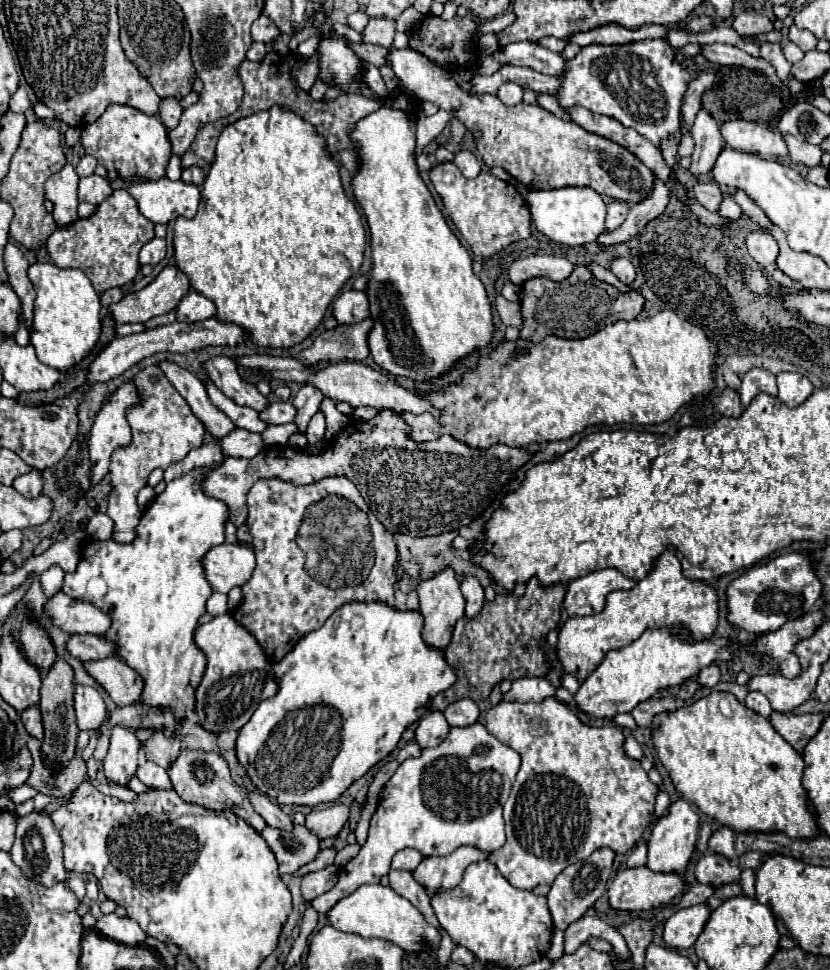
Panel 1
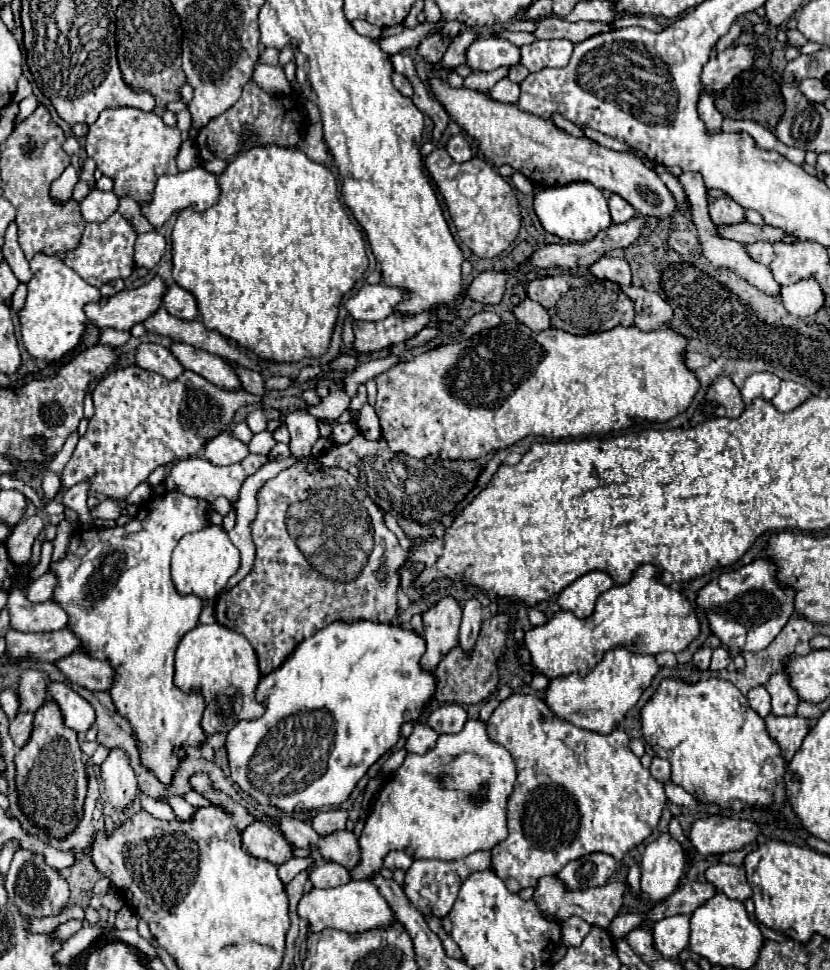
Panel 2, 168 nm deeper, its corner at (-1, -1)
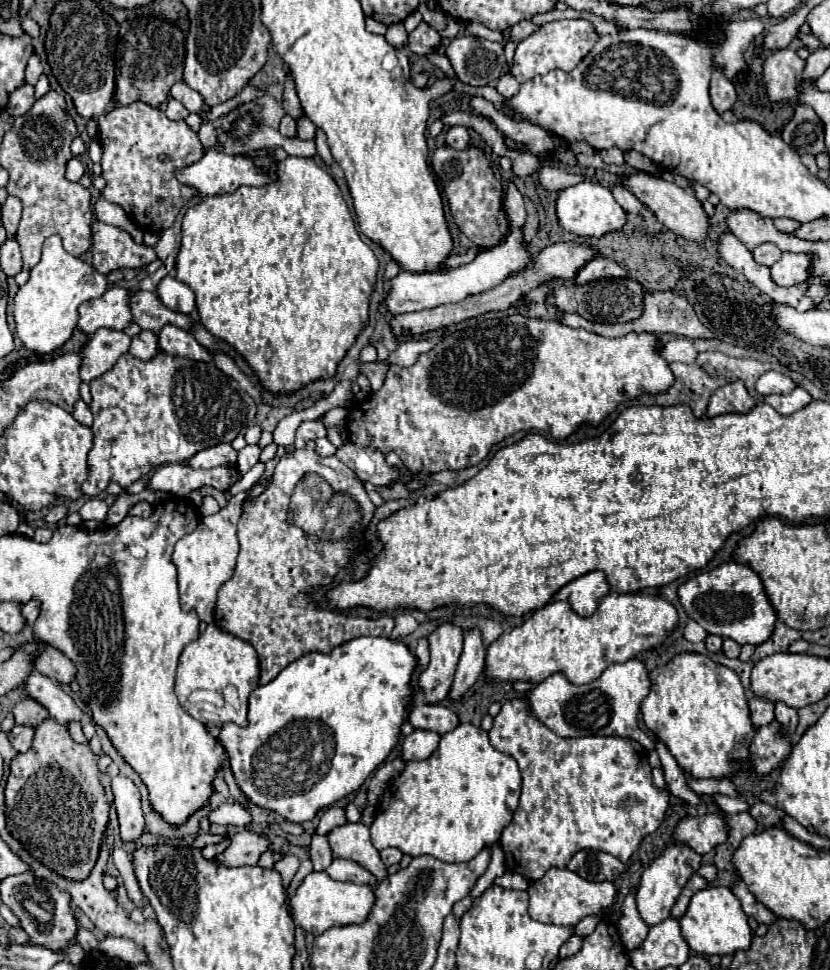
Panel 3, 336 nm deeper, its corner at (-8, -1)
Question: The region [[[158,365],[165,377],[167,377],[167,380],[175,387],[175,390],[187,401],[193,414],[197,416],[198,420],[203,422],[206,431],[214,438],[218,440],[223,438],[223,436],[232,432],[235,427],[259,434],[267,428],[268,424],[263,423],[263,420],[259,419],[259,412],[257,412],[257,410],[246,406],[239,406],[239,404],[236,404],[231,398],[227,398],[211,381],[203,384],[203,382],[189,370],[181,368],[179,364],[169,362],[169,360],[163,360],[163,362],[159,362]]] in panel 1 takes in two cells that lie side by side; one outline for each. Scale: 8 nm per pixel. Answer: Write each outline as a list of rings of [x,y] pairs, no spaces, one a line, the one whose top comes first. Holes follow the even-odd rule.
[[[163,360],[158,365],[175,390],[187,401],[193,414],[203,422],[206,431],[214,438],[219,440],[235,429],[227,415],[211,403],[205,384],[197,376],[169,360]]]
[[[211,381],[206,382],[205,389],[211,403],[219,408],[221,412],[225,413],[235,427],[259,434],[267,428],[268,424],[263,423],[263,420],[259,419],[259,412],[257,410],[246,406],[239,406],[231,398],[227,398]]]

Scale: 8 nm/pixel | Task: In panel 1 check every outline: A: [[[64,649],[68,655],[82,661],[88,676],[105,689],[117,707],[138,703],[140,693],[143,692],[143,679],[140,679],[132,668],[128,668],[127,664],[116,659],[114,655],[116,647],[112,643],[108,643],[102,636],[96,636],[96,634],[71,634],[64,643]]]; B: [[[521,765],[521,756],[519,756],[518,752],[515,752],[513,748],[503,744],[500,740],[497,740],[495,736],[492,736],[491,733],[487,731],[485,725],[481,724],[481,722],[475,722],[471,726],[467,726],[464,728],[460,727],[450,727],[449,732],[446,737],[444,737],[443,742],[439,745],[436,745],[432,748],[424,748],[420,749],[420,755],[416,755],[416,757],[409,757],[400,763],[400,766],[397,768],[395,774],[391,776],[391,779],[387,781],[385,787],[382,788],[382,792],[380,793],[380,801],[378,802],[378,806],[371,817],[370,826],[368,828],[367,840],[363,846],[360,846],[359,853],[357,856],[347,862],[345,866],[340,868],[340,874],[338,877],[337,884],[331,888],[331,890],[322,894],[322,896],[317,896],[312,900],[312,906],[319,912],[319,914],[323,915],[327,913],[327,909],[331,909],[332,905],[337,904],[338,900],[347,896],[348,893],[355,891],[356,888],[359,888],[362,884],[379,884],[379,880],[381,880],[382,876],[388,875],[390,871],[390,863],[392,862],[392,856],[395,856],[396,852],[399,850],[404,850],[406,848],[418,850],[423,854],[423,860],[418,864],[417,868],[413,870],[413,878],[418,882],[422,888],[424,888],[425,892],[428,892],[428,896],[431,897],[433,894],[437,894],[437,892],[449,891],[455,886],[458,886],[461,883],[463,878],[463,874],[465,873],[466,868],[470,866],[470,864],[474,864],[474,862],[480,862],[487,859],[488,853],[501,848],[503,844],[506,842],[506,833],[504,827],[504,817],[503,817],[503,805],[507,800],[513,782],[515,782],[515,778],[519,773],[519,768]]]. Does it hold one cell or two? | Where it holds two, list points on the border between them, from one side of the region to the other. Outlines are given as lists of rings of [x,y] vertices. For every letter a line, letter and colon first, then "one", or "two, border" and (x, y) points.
A: two, border (114, 655), (108, 655), (101, 659), (86, 659), (82, 661)
B: two, border (487, 853), (478, 847), (466, 844), (456, 847), (446, 855), (429, 855), (424, 857)

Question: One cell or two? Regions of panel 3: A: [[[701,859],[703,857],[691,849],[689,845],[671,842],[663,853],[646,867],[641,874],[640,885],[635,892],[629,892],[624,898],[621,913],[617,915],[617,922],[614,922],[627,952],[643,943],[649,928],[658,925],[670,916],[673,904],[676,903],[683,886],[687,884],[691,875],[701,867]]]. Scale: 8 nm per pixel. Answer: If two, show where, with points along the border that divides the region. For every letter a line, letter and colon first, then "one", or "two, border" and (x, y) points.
A: two, border (635, 892), (634, 901), (636, 908), (642, 920), (649, 927)

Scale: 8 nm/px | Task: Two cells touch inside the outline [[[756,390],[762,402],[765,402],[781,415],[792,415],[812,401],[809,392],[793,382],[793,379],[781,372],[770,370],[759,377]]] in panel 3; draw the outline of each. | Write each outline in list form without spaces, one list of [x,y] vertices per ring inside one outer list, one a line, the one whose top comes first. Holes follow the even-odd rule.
[[[770,370],[759,377],[756,390],[759,398],[764,395],[787,395],[798,386],[793,379],[781,372]]]
[[[798,386],[787,395],[764,395],[760,400],[771,405],[781,415],[789,416],[806,407],[812,398],[807,390]]]

